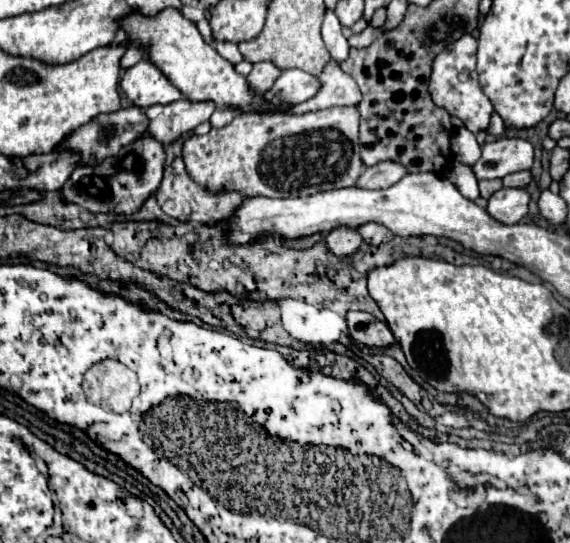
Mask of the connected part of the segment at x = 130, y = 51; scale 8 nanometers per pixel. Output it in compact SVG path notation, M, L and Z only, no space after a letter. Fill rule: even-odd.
M130 45L128 49L126 49L126 53L124 53L124 57L120 59L120 67L122 69L128 69L128 67L132 67L132 65L136 65L142 57L146 57L146 53L144 53L144 49L140 49L140 47L134 47L134 45Z

